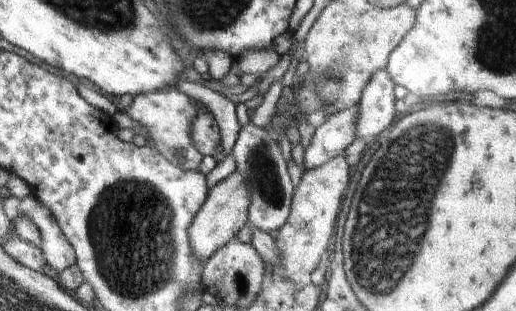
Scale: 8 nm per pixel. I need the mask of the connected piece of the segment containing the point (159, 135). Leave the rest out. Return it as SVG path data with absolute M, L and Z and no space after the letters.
M164 89L164 91L154 91L154 93L144 93L133 97L127 112L121 112L130 116L141 125L145 125L154 141L154 149L166 157L172 165L181 167L183 170L198 170L203 155L200 153L190 137L192 131L192 121L198 113L196 103L205 105L200 101L194 101L178 89Z

